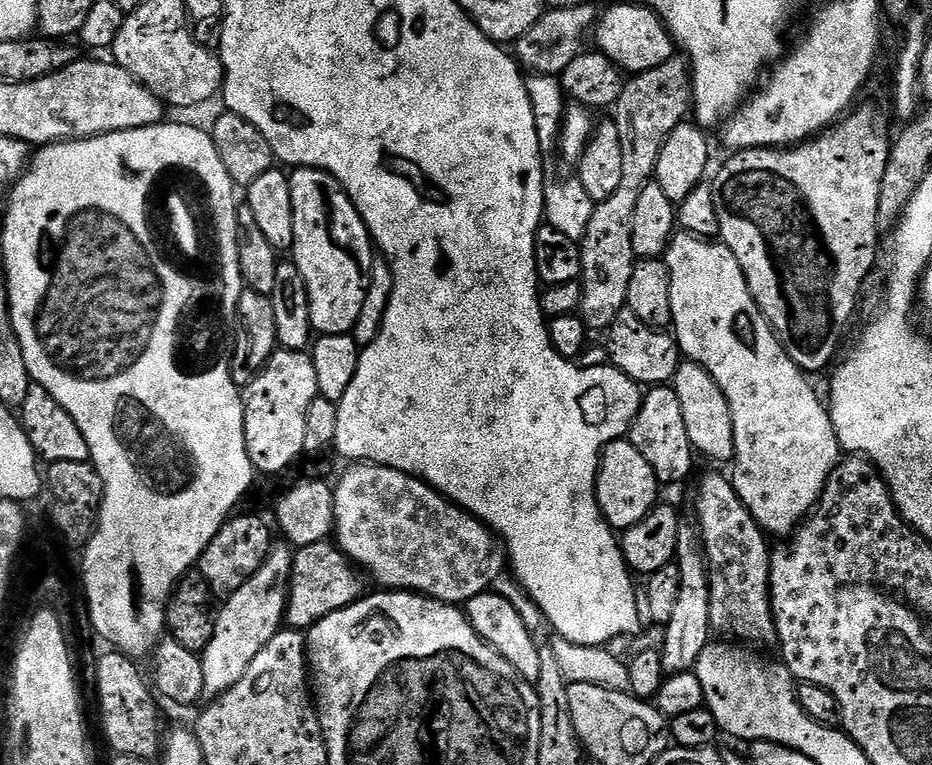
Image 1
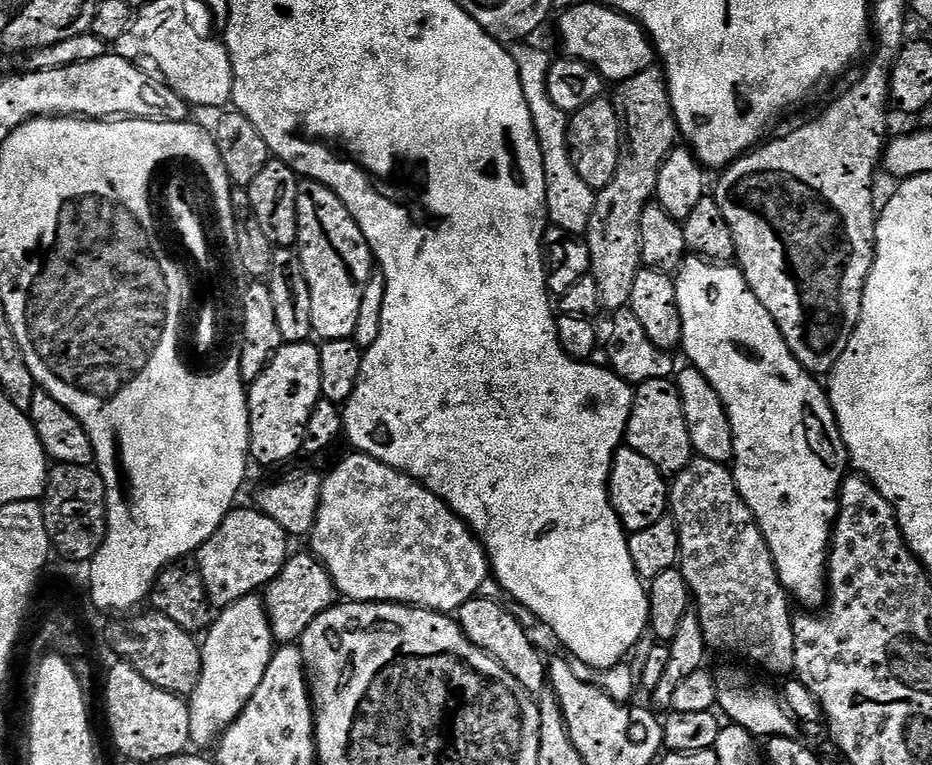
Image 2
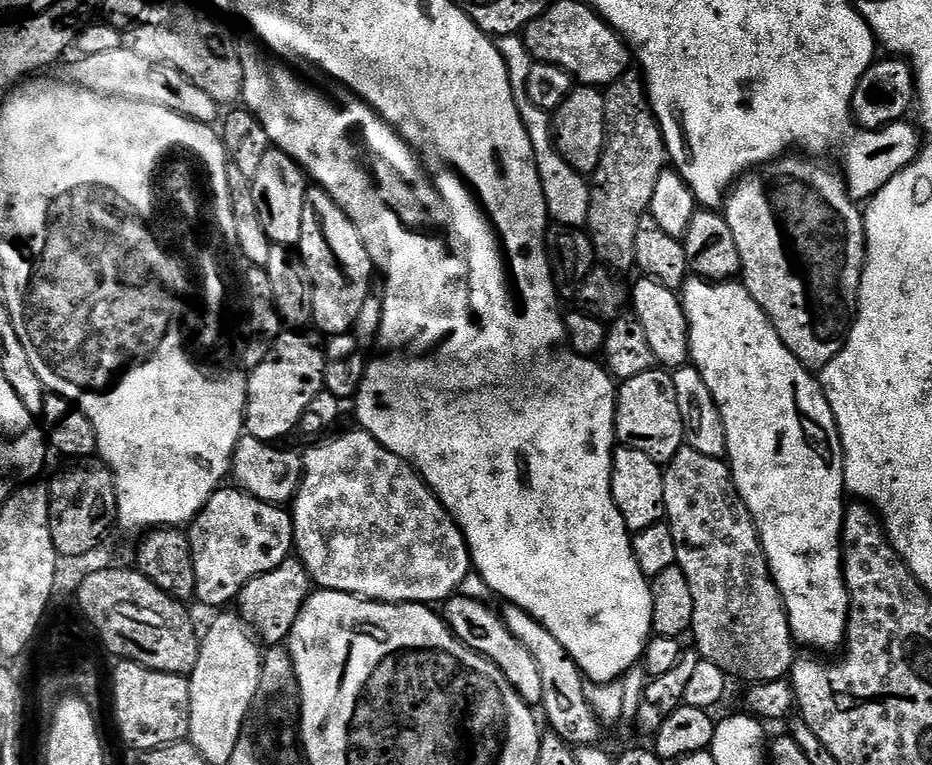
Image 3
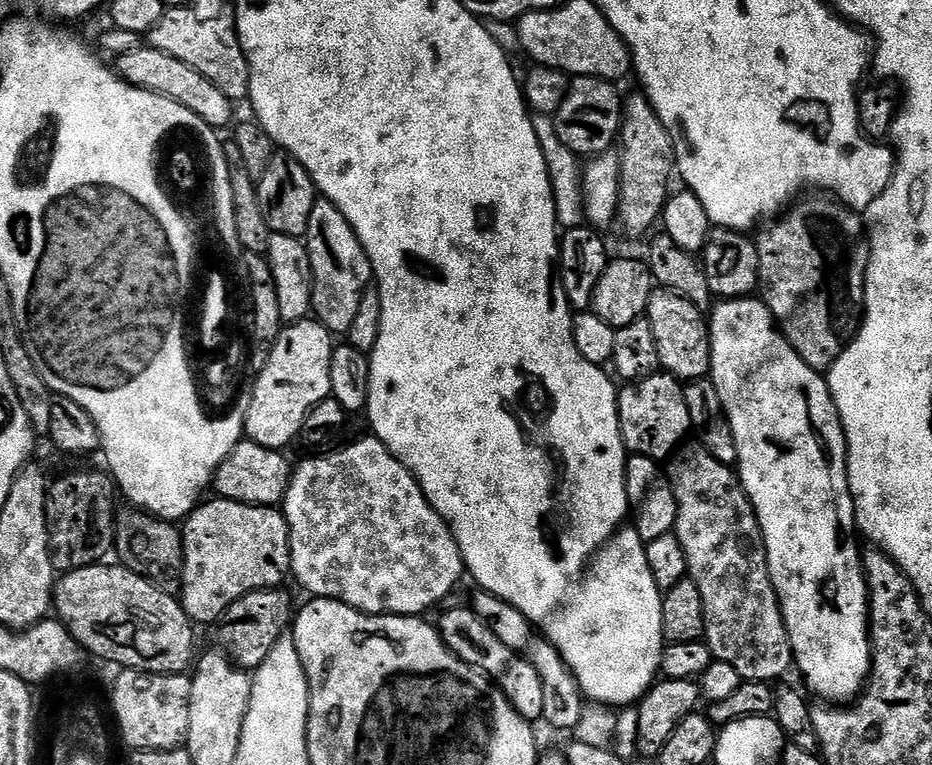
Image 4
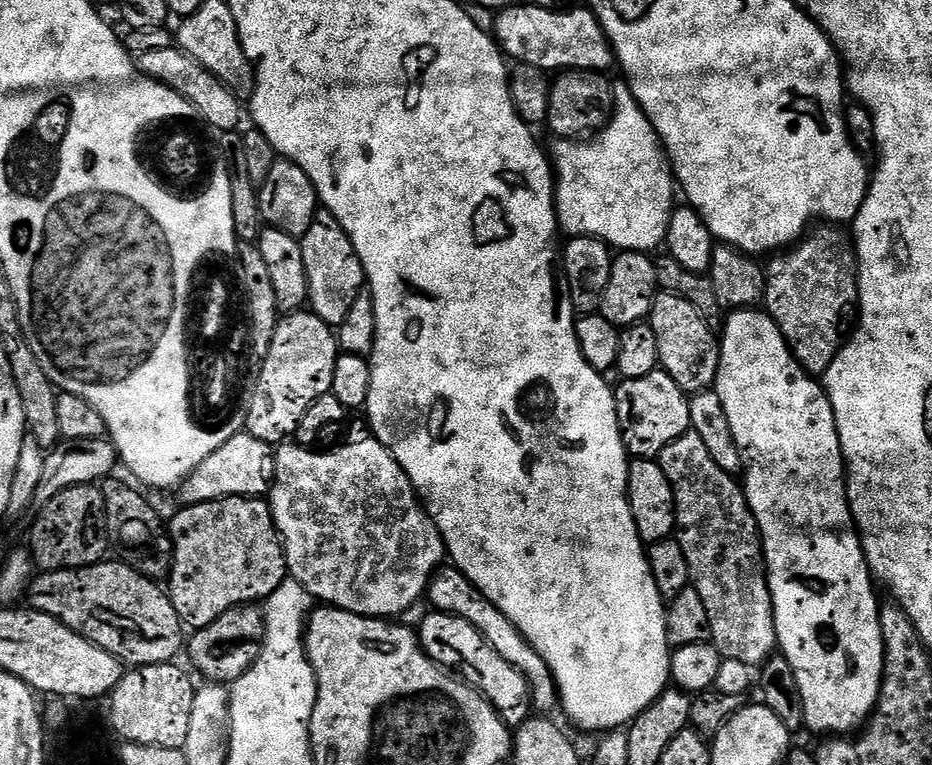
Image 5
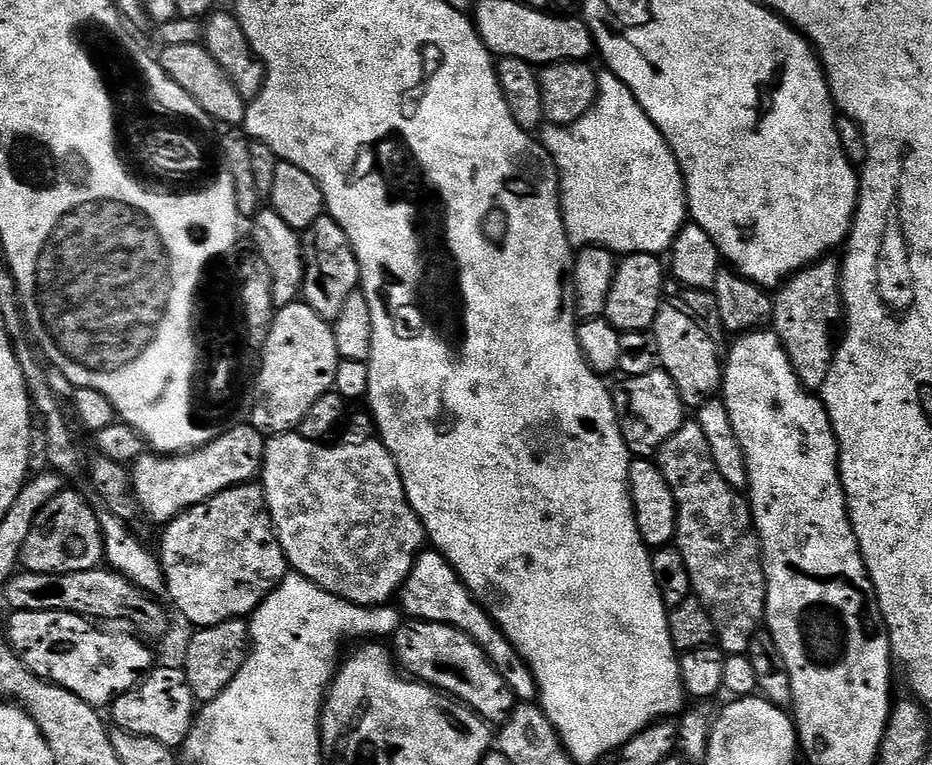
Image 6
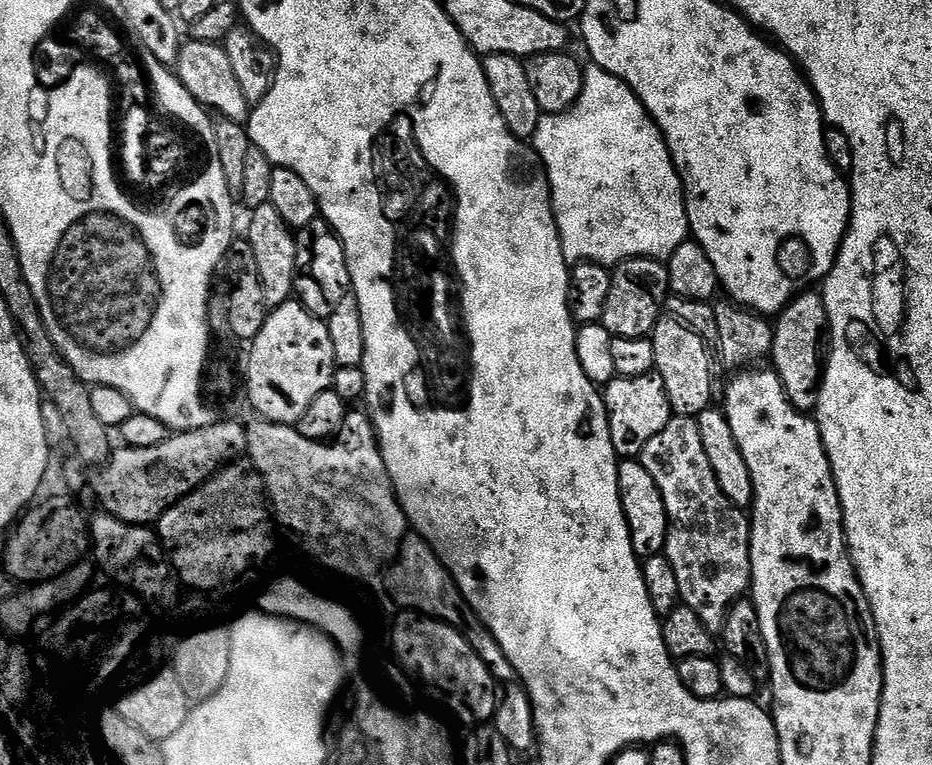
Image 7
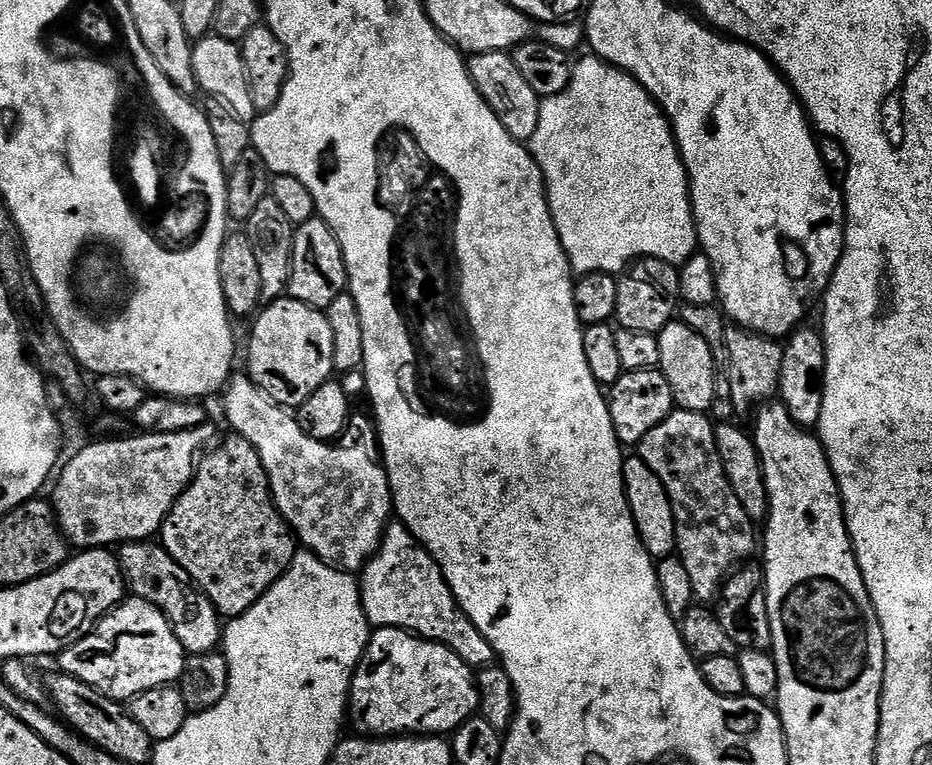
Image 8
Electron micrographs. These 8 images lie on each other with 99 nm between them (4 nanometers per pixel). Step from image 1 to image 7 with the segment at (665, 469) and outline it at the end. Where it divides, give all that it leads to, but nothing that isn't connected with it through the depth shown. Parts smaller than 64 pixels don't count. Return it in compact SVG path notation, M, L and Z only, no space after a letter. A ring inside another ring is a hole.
M647 372L641 376L617 376L603 389L604 405L608 411L610 434L621 458L636 458L673 418L672 403L666 392L666 382L658 374Z

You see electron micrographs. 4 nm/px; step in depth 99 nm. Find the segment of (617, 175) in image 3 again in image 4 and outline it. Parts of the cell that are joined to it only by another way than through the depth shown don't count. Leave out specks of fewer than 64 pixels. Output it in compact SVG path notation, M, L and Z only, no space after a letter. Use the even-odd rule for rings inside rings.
M637 94L623 101L618 149L620 148L620 206L618 225L628 236L647 237L653 231L652 223L661 219L664 205L670 195L668 179L674 176L672 139L664 123L652 108L648 97Z

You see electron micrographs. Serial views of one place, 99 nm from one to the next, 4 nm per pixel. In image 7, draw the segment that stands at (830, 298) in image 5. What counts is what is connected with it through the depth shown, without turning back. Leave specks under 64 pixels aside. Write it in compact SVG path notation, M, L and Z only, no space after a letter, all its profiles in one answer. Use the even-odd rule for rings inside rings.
M819 291L801 292L792 299L784 311L775 317L774 346L770 357L771 367L780 375L792 405L799 412L815 413L820 405L820 391L824 385L826 345L830 340L828 311Z

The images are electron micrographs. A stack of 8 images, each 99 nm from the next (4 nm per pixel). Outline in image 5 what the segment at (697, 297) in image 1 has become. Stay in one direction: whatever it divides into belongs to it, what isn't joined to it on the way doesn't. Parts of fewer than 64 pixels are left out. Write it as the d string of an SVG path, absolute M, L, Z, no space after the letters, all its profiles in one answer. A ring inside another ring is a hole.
M732 310L727 313L722 324L720 341L720 361L714 390L718 398L722 398L722 410L726 410L726 418L730 422L730 430L734 434L734 442L744 459L742 469L742 487L748 497L748 505L754 514L756 524L760 528L760 538L764 541L764 563L768 569L768 589L772 595L774 610L774 626L779 651L794 666L794 678L798 678L798 686L802 690L802 706L806 706L804 719L807 731L828 732L824 734L852 734L863 729L868 717L876 709L880 700L880 687L884 681L884 639L880 625L881 601L876 601L876 592L872 589L874 577L868 571L868 563L864 557L864 547L860 545L860 533L852 521L852 511L848 505L848 485L844 467L844 451L838 438L838 426L834 418L834 410L830 406L830 398L824 391L819 379L805 372L804 367L794 358L788 348L784 336L776 323L764 310Z

